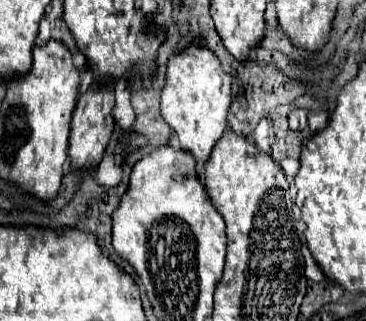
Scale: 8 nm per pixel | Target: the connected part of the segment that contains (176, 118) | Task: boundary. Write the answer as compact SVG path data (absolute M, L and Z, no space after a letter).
M190 46L182 54L168 60L166 88L162 90L162 118L176 132L178 144L184 152L192 154L196 160L198 176L210 158L210 152L218 138L228 128L226 116L230 108L230 76L222 70L218 58L210 50L200 46Z

